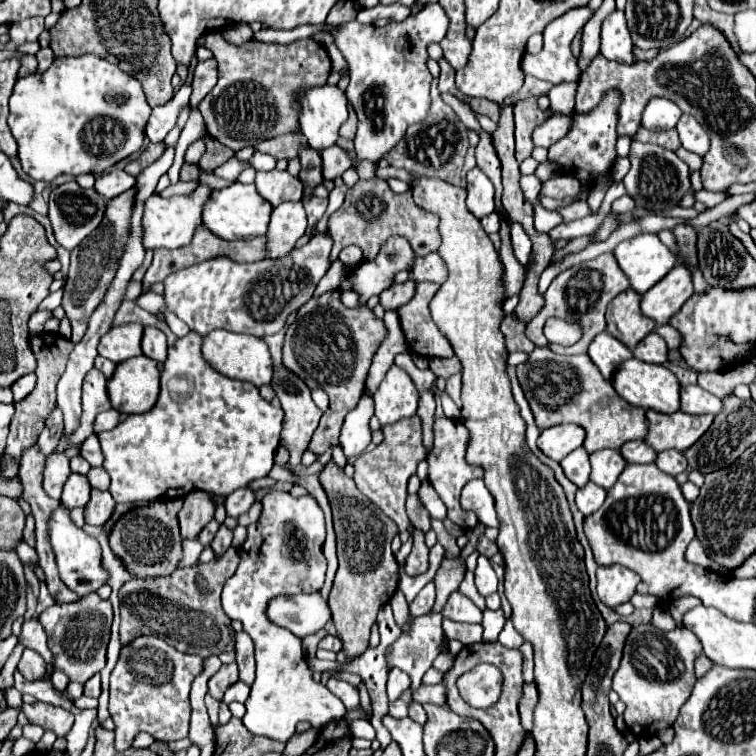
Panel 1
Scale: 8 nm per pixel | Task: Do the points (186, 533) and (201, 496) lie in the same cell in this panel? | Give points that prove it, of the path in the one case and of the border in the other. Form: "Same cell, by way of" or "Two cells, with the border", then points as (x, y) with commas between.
Same cell, by way of (195, 515)

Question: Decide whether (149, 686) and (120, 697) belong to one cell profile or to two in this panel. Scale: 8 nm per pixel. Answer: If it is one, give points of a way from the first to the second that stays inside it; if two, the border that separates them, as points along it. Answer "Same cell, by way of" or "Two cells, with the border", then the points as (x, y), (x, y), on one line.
Same cell, by way of (123, 699)

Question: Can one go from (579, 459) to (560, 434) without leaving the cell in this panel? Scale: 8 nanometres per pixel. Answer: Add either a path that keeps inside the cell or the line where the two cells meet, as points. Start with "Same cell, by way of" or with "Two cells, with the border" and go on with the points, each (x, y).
Two cells, with the border (560, 462), (565, 457), (567, 457), (569, 453), (575, 451), (575, 449), (584, 446)

